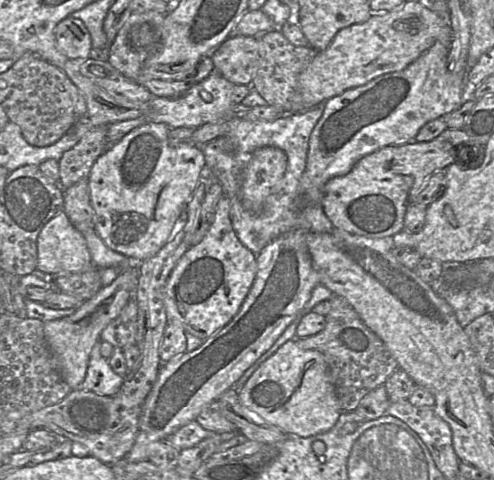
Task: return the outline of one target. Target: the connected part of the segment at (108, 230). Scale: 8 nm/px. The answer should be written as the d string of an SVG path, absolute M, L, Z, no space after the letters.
M147 123L134 128L99 156L88 177L97 235L111 250L135 262L153 257L168 242L174 233L175 223L206 171L202 146L186 142L171 145L169 130L163 123Z

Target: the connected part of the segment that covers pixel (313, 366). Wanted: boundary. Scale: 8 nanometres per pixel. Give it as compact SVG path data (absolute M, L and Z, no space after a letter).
M295 339L286 341L266 359L238 389L238 396L246 408L254 411L267 422L287 434L300 437L310 437L329 431L343 412L324 356L316 350L301 348Z

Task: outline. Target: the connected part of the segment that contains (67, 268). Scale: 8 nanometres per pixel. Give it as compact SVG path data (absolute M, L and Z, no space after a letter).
M63 211L41 229L37 253L36 270L47 274L79 273L94 266L84 234L72 225Z

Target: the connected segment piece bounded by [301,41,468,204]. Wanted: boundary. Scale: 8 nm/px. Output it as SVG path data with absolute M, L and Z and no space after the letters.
M436 41L405 69L381 75L325 101L323 114L310 135L306 168L301 177L301 195L307 203L320 204L325 184L350 172L362 157L390 145L403 145L415 140L422 126L445 117L463 104L468 98L466 75L448 70L449 49L450 46Z

